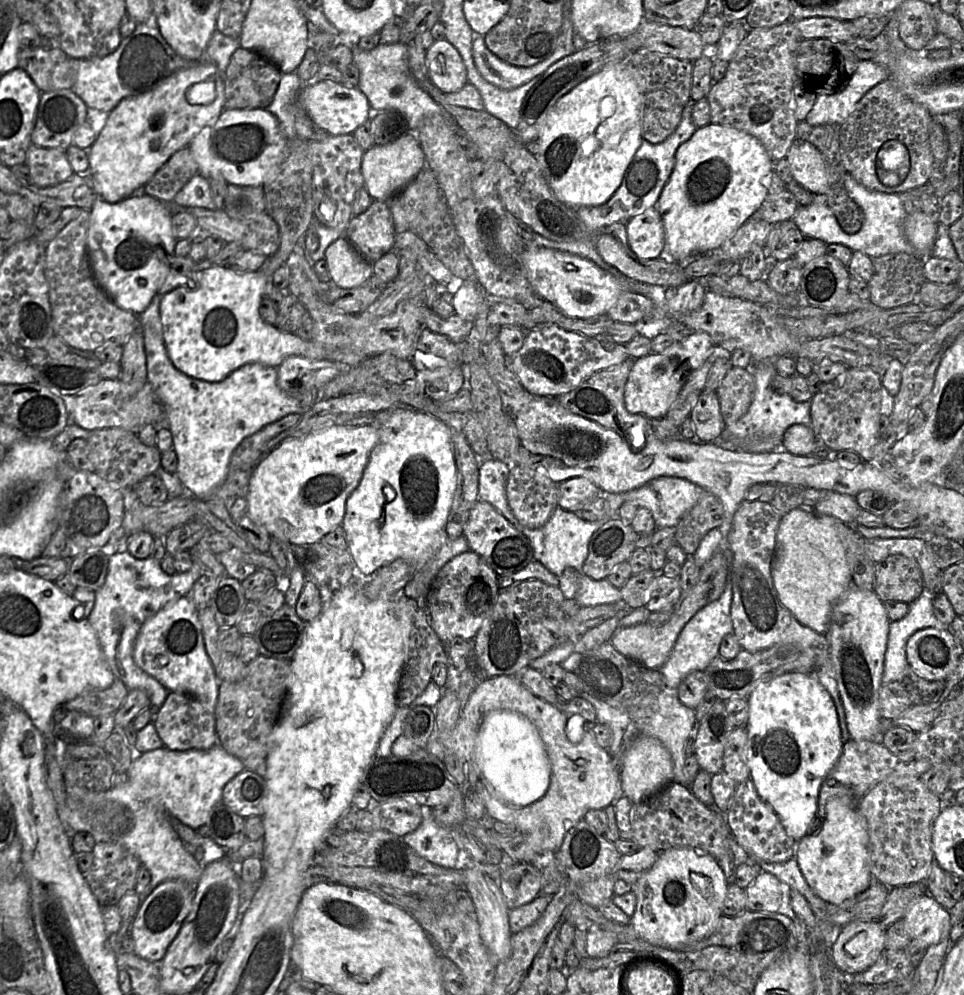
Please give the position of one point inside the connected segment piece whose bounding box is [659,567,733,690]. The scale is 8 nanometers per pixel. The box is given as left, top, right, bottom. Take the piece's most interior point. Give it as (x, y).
(698, 643)

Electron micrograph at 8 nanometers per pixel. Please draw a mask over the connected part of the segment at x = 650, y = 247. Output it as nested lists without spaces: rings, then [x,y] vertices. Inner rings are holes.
[[[656,206],[634,216],[625,226],[629,246],[639,258],[653,260],[665,254],[665,229]]]

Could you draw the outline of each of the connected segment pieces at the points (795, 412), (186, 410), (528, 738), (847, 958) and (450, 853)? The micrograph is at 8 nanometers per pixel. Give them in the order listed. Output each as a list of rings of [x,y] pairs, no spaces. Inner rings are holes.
[[[753,360],[751,366],[755,391],[747,412],[735,423],[727,426],[714,442],[725,449],[744,449],[755,453],[768,453],[782,447],[785,431],[792,425],[811,424],[811,400],[797,402],[789,394],[775,393],[770,382],[776,373],[774,360]]]
[[[155,295],[147,308],[138,315],[138,326],[144,337],[147,381],[151,383],[165,415],[165,425],[172,434],[173,450],[177,455],[178,477],[184,489],[203,500],[225,479],[230,458],[237,446],[248,436],[264,426],[292,414],[302,414],[301,399],[285,393],[277,383],[278,369],[260,363],[248,363],[233,371],[219,382],[207,382],[192,378],[179,371],[171,362],[164,343],[160,319],[160,295]]]
[[[509,710],[489,712],[482,720],[476,742],[478,765],[503,797],[517,805],[540,799],[547,791],[550,764],[537,728],[523,715]]]
[[[853,921],[841,928],[831,959],[844,974],[857,974],[877,961],[885,941],[886,929],[878,921]]]
[[[424,808],[420,826],[403,836],[403,839],[429,862],[445,868],[456,867],[461,847],[450,828],[441,827],[436,823],[429,808]]]

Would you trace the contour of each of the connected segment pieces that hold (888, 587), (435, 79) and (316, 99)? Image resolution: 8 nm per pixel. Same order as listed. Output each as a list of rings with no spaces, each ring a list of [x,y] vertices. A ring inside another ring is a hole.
[[[895,554],[876,563],[874,591],[880,600],[914,602],[923,592],[922,572],[916,560]]]
[[[445,38],[433,41],[426,50],[426,63],[430,80],[445,94],[457,92],[468,83],[460,53]]]
[[[331,81],[306,82],[302,90],[302,103],[315,124],[331,135],[353,134],[373,114],[367,97],[358,87]]]

